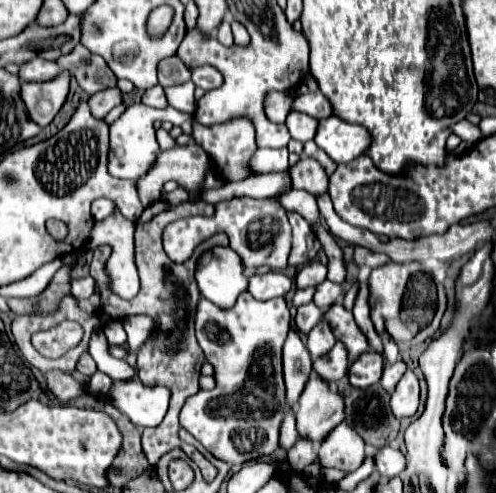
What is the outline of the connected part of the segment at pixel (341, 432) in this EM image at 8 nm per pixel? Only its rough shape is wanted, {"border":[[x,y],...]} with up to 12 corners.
{"border":[[347,420],[317,448],[325,468],[353,472],[363,464],[365,442]]}

